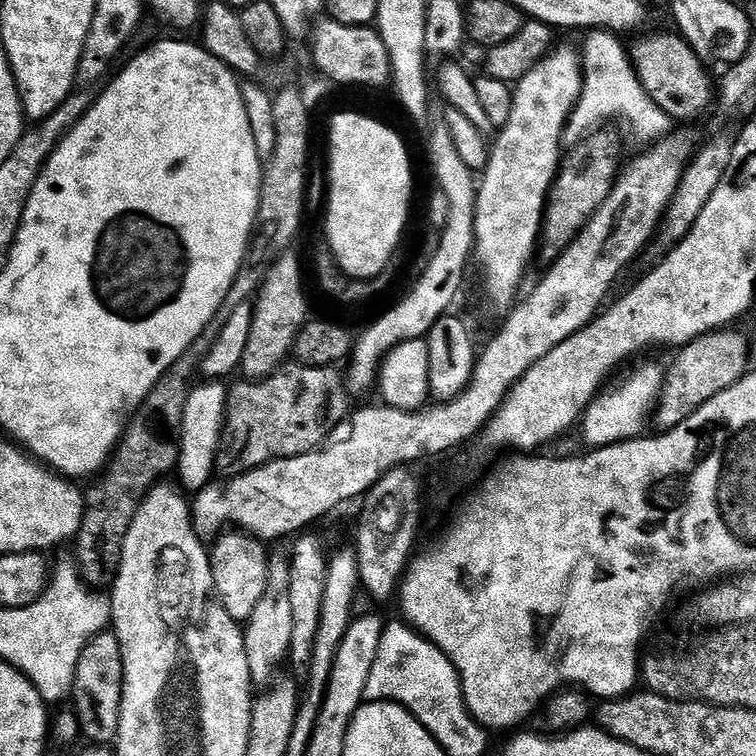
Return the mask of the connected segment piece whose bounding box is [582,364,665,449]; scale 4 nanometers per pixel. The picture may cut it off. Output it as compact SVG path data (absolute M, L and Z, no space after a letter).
M648 364L645 368L638 369L621 388L597 395L596 399L588 405L588 410L582 417L584 440L588 446L597 449L604 448L607 444L621 444L624 440L637 439L645 431L643 428L648 420L650 422L650 415L660 398L660 391L664 385L664 374L663 367Z

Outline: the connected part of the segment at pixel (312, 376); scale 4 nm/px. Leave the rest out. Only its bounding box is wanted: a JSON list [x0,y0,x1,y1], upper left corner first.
[218,366,350,472]

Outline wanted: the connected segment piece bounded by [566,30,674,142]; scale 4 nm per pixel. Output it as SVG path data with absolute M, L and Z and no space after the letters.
M592 30L587 33L588 42L582 46L584 67L584 89L576 109L567 123L566 136L570 141L580 140L591 132L596 132L607 120L628 120L628 124L648 142L656 142L667 137L673 121L656 105L646 92L636 67L632 65L629 49L619 35L607 30Z

